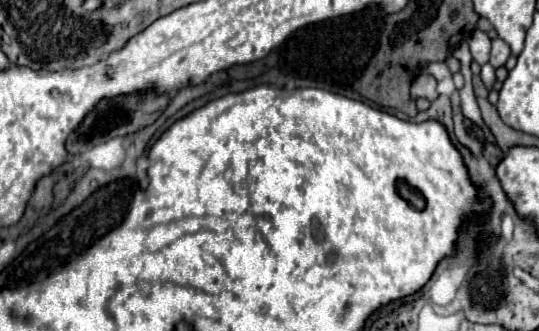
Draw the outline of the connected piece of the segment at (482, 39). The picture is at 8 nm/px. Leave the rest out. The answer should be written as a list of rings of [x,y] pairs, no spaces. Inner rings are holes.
[[[476,29],[476,31],[472,33],[472,37],[470,37],[468,43],[470,43],[472,57],[474,57],[480,65],[488,63],[488,55],[490,55],[490,37],[488,37],[484,31]]]

